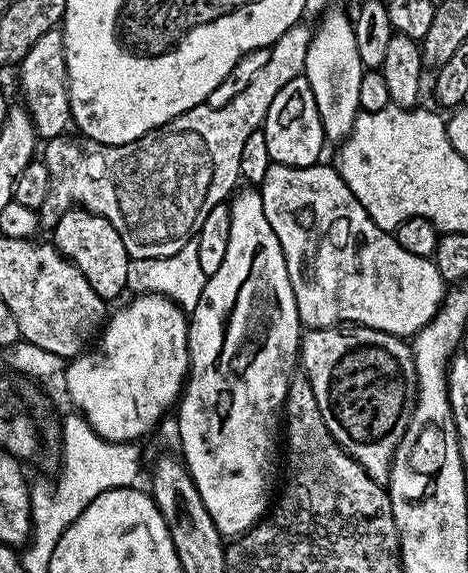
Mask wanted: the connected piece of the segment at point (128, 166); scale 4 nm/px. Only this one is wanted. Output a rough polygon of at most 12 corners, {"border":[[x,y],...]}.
{"border":[[290,26],[265,68],[120,146],[46,139],[40,227],[82,208],[131,258],[198,235],[247,141],[303,74]]}

